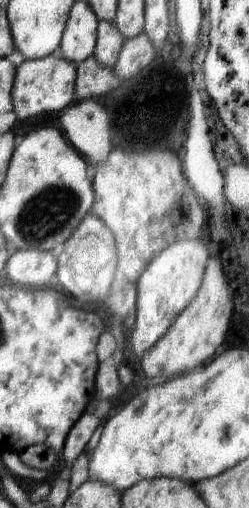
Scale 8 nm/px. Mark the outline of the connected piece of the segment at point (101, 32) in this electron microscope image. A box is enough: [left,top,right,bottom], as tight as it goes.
[94,21,124,69]

